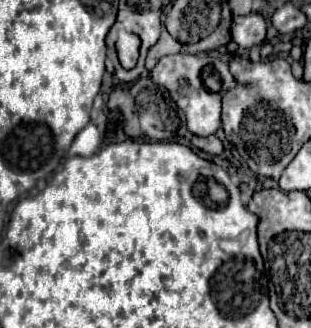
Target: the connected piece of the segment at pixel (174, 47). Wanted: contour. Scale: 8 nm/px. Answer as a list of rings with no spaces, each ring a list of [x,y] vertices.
[[[163,27],[158,45],[154,45],[154,49],[150,49],[150,53],[148,53],[148,57],[146,57],[146,69],[152,71],[154,65],[158,63],[158,59],[164,57],[164,55],[184,53],[184,47],[186,47],[186,45],[180,45],[172,35],[168,35],[168,31]]]

